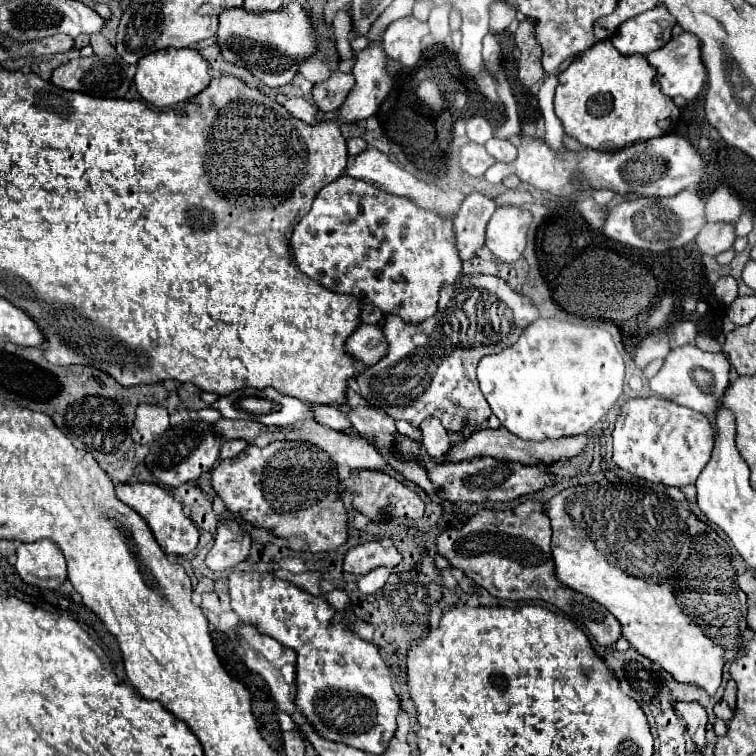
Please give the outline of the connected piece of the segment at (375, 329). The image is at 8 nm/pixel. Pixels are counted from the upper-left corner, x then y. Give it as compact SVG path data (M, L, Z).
M359 325L355 329L355 333L347 339L345 347L347 347L345 351L349 355L353 355L353 359L357 359L365 365L377 363L387 351L379 325Z

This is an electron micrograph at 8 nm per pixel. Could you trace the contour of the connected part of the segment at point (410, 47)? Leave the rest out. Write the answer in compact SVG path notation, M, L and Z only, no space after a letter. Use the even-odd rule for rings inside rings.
M415 17L399 19L393 23L393 41L385 43L385 51L403 67L415 67L421 57L421 39L427 33L427 23L421 23Z

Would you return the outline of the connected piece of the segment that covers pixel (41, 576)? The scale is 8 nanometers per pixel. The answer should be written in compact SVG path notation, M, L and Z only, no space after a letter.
M47 539L19 545L15 569L25 583L41 589L57 589L67 579L65 559L55 543Z

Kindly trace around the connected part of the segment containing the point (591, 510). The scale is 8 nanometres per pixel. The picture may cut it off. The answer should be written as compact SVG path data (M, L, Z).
M589 483L563 489L559 495L555 495L547 503L547 517L551 519L553 539L551 539L551 555L555 565L555 577L561 585L583 593L585 597L597 601L603 605L609 613L617 617L617 621L623 625L623 637L647 659L659 663L667 673L671 673L677 681L683 683L695 683L703 687L709 695L715 695L717 687L721 685L723 667L727 661L731 661L741 647L739 637L747 629L745 615L747 615L747 595L737 585L737 567L735 567L735 551L729 543L725 543L707 523L699 521L691 511L685 509L683 503L673 501L667 497L663 485L631 485L631 483Z

